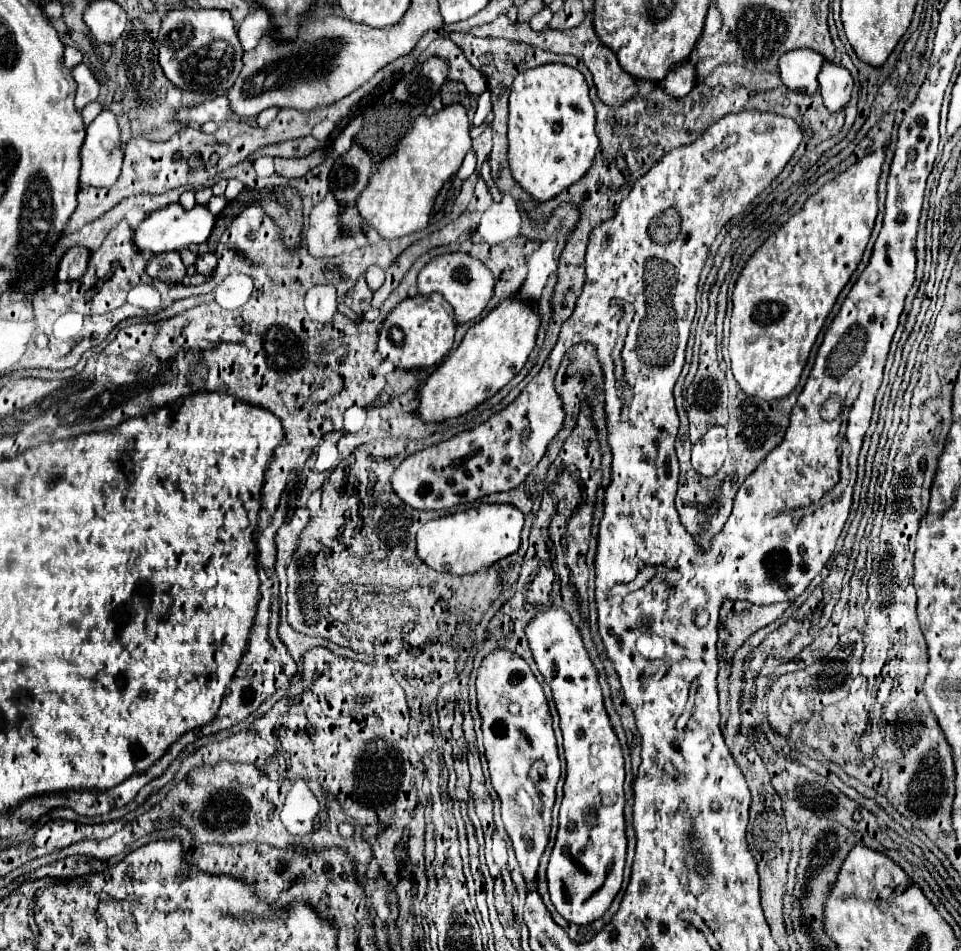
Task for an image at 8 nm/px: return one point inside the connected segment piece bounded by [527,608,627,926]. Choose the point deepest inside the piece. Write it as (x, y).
(585, 872)

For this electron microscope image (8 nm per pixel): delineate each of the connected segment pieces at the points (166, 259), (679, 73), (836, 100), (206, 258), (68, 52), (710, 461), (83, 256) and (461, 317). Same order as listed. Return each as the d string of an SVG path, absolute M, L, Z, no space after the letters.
M167 252L167 254L153 256L149 262L151 266L147 264L147 274L153 280L161 280L167 284L179 284L181 276L185 276L185 270L181 268L179 252Z
M683 62L681 66L675 66L665 76L661 86L663 86L663 90L667 90L667 94L671 94L671 98L687 96L695 86L695 68L687 62Z
M823 62L819 72L819 92L823 96L823 104L829 112L839 112L847 106L849 94L853 90L853 76L847 68L837 66L833 62Z
M203 254L203 256L199 256L197 258L197 262L195 262L195 268L197 268L197 272L199 274L203 274L203 276L211 276L213 274L213 270L215 270L215 266L217 266L217 258L215 258L215 254Z
M65 46L65 66L73 68L75 64L81 64L81 62L83 62L83 54L73 46Z
M713 426L711 430L707 430L707 434L703 434L703 438L699 438L699 442L695 442L691 462L701 476L711 478L723 466L725 456L727 456L725 428Z
M71 248L59 262L57 280L59 282L81 280L81 276L87 272L87 262L89 262L89 250L85 250L85 248Z
M453 252L453 254L443 254L433 258L421 272L419 272L419 294L427 296L431 292L441 292L447 296L447 302L455 310L455 320L461 322L471 322L475 320L487 306L491 292L493 292L493 274L473 256Z

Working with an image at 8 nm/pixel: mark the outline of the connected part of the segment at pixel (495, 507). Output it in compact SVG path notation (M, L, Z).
M481 504L427 522L417 532L417 554L435 572L473 574L519 550L525 516L511 504Z

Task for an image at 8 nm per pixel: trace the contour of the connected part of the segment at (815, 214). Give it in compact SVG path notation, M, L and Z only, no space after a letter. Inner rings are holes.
M877 150L835 180L827 182L817 194L813 194L787 224L783 224L745 264L735 290L733 290L733 314L731 314L731 336L729 356L731 370L745 394L763 398L767 402L787 398L799 384L801 372L807 364L809 352L821 332L825 318L829 316L837 296L857 270L865 246L871 238L871 230L877 218L877 186L885 152Z

